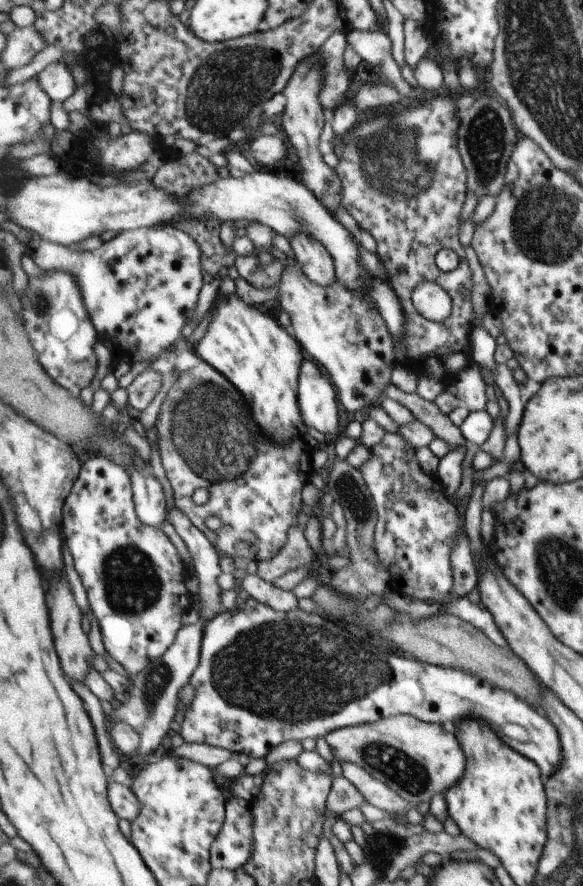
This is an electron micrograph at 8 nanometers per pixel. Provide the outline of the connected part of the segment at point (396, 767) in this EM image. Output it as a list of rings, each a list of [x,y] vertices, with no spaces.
[[[411,715],[393,716],[371,724],[344,727],[331,732],[331,736],[327,736],[327,742],[331,744],[339,762],[353,762],[357,766],[363,766],[380,782],[387,784],[404,800],[416,806],[422,802],[431,802],[433,799],[431,796],[455,786],[463,778],[465,766],[467,766],[467,758],[465,758],[465,752],[461,750],[456,732],[451,734],[439,724],[429,724]]]

